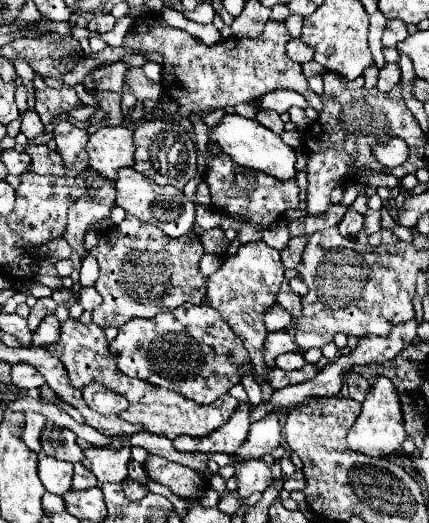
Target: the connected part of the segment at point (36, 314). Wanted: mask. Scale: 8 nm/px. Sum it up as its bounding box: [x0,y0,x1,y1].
[28,298,58,332]

